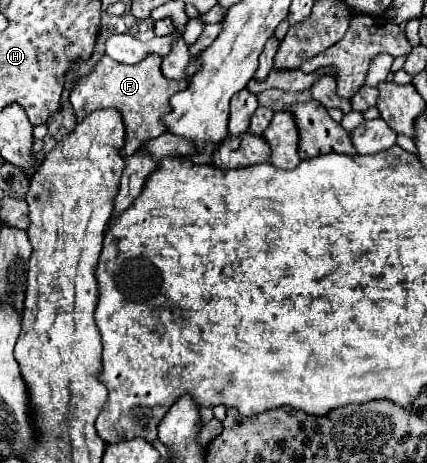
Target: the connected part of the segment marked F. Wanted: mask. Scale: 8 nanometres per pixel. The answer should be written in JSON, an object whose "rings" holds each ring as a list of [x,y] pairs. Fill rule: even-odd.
{"rings":[[[151,53],[143,61],[135,65],[123,65],[107,55],[99,59],[99,63],[91,69],[91,73],[77,77],[73,89],[71,89],[71,105],[77,115],[77,123],[91,111],[103,109],[103,107],[113,107],[121,113],[123,123],[125,123],[125,147],[121,149],[121,155],[133,155],[143,141],[159,137],[165,133],[163,125],[159,125],[159,117],[167,113],[169,109],[169,97],[175,95],[177,91],[183,91],[187,87],[187,81],[169,81],[161,73],[161,57]]]}

